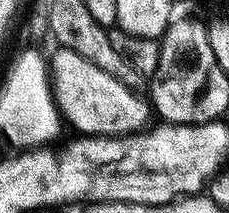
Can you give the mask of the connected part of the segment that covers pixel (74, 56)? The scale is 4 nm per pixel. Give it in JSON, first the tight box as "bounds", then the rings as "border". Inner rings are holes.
{"bounds":[50,46,150,137],"border":[[[57,46],[55,50],[56,52],[50,55],[50,78],[56,97],[56,106],[60,108],[63,122],[67,126],[69,123],[76,133],[84,137],[135,135],[143,132],[149,126],[147,123],[148,111],[150,115],[150,103],[143,94],[130,90],[126,85],[122,85],[122,81],[110,77],[110,73],[98,69],[98,65],[94,65],[94,61],[86,61],[86,57],[78,57],[78,53],[74,53],[74,49]]]}

